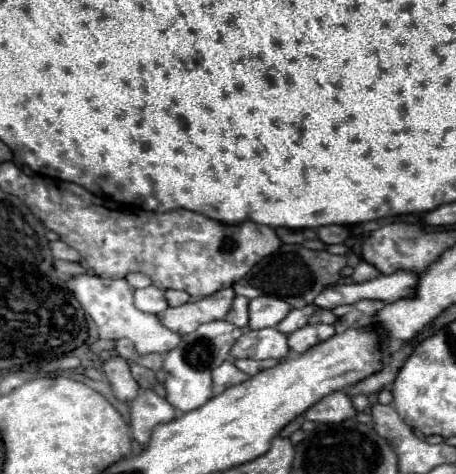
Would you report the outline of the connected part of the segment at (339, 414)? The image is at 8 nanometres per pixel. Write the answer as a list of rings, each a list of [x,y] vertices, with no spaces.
[[[335,391],[321,401],[317,401],[313,407],[309,407],[299,419],[301,421],[317,421],[317,423],[341,423],[355,415],[355,409],[351,405],[351,399],[343,391]]]

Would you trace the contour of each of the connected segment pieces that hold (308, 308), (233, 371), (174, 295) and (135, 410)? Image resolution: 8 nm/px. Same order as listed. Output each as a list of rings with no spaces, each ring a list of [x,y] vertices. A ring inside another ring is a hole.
[[[305,305],[305,307],[301,307],[301,309],[291,309],[289,315],[277,325],[277,329],[279,329],[281,333],[293,333],[295,329],[305,327],[307,321],[309,321],[309,317],[311,317],[315,311],[317,311],[317,305]]]
[[[227,359],[225,363],[221,363],[215,371],[213,371],[213,393],[219,395],[223,393],[225,389],[233,387],[233,385],[239,385],[243,381],[247,381],[249,375],[247,373],[241,373],[231,359]]]
[[[175,289],[165,291],[165,297],[167,297],[167,301],[169,301],[169,305],[171,305],[171,307],[183,305],[183,303],[187,303],[187,301],[191,299],[191,297],[189,297],[185,291],[175,291]]]
[[[139,387],[137,399],[131,403],[131,431],[133,437],[145,447],[149,443],[151,431],[159,423],[167,423],[175,419],[175,409],[165,401],[165,397],[159,397],[155,391]]]

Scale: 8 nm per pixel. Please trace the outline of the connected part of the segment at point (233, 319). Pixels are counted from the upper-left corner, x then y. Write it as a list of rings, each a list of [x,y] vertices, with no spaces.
[[[235,297],[235,301],[233,301],[233,307],[231,307],[231,311],[227,313],[227,321],[229,323],[233,323],[233,325],[237,325],[237,327],[247,327],[247,305],[249,305],[249,299],[245,299],[245,297]]]

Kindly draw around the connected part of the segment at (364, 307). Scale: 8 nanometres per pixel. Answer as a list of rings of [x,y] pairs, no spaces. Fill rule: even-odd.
[[[363,299],[363,301],[357,301],[357,303],[355,303],[355,307],[357,307],[361,313],[365,313],[367,317],[373,317],[383,305],[385,305],[383,301],[369,301],[369,299]]]

